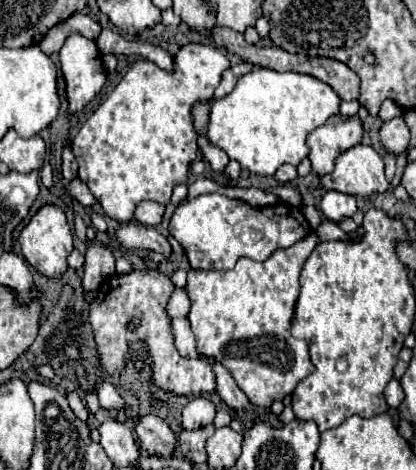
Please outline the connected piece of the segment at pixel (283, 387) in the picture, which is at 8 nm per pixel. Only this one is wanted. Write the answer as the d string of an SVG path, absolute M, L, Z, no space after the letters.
M310 231L304 239L300 239L300 243L274 251L266 261L240 257L236 261L236 267L230 271L192 271L192 269L188 271L186 291L192 301L188 319L198 341L198 353L220 359L220 363L224 363L224 367L232 371L238 387L258 407L268 409L276 399L284 399L286 395L292 395L296 385L314 371L306 339L292 337L290 323L300 293L300 285L298 285L300 269L316 245L318 245L318 237L314 231Z

